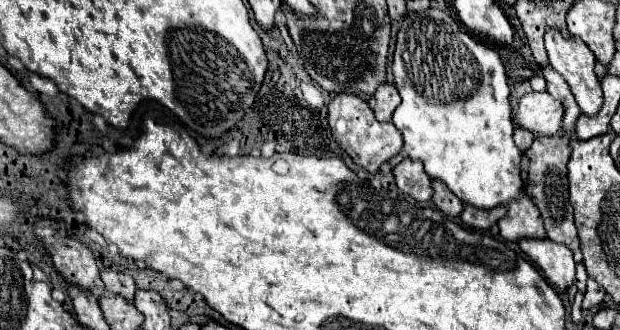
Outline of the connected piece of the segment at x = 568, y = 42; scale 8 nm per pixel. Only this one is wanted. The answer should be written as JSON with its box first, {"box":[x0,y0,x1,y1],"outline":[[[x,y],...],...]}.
{"box":[544,27,602,115],"outline":[[[548,27],[546,33],[544,33],[544,43],[546,43],[546,51],[548,51],[548,61],[550,65],[566,79],[578,107],[582,113],[586,115],[596,115],[600,111],[600,105],[602,105],[602,89],[600,89],[600,81],[594,73],[594,63],[596,63],[596,57],[590,53],[588,45],[576,37],[568,37],[564,39],[560,35],[558,29],[554,27]]]}

